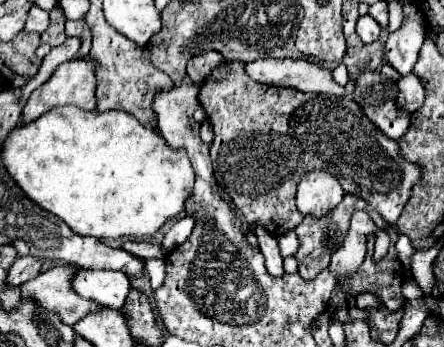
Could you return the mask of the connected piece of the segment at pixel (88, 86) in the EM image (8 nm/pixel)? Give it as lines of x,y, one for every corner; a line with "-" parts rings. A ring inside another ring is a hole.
76,57
76,59
70,59
62,65
58,65
58,69
50,75
50,79
38,87
36,91
32,91
24,111
22,111
22,119
24,121
32,121
36,117
40,117
42,113
46,113
48,109
52,107
58,107
58,105
76,105
76,107
82,107
86,111
94,111
96,109
96,75
94,75
94,69
98,67
98,63
90,57

